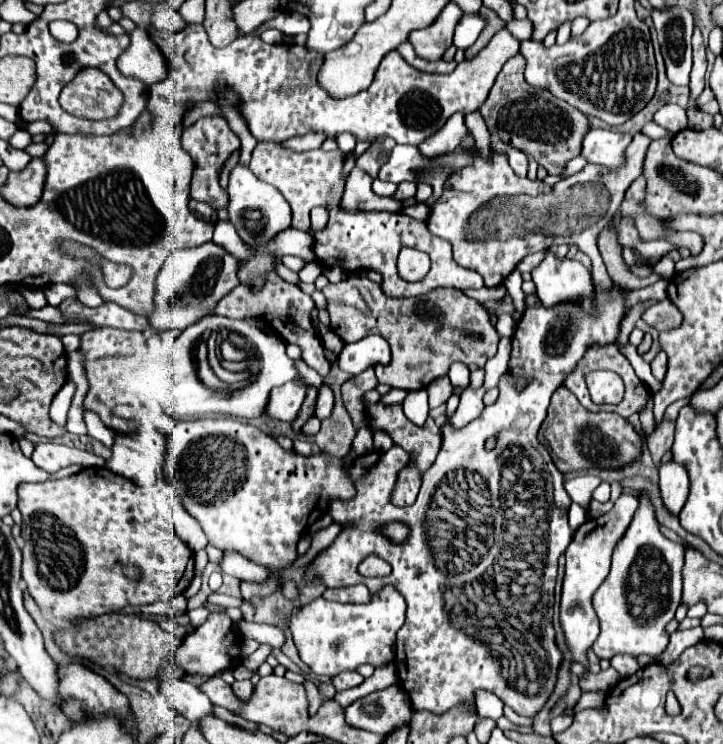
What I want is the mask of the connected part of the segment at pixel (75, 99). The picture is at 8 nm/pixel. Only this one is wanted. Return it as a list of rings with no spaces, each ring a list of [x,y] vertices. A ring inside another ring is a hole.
[[[97,68],[81,70],[59,96],[65,112],[85,120],[115,118],[123,106],[123,100],[125,96],[121,90]]]

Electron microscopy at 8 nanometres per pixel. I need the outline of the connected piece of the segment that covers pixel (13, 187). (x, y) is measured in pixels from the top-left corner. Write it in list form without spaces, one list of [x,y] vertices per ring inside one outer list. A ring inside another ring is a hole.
[[[33,158],[23,170],[11,172],[7,184],[3,186],[3,196],[15,206],[33,206],[43,192],[47,178],[47,162],[43,158]]]

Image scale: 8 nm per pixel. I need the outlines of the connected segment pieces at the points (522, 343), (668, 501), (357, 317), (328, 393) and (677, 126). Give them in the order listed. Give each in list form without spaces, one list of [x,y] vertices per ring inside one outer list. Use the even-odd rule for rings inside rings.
[[[615,286],[609,294],[597,292],[595,306],[585,302],[561,304],[549,310],[525,310],[513,336],[517,338],[517,346],[511,346],[509,368],[499,378],[497,402],[493,406],[487,406],[479,418],[463,428],[455,428],[449,422],[443,426],[441,450],[433,466],[425,472],[421,494],[413,506],[397,508],[389,504],[389,494],[395,484],[397,472],[407,464],[407,454],[399,446],[393,446],[387,452],[363,454],[347,470],[349,478],[355,484],[355,496],[349,500],[333,498],[333,502],[329,504],[329,514],[339,524],[351,522],[353,526],[341,530],[335,542],[313,558],[313,562],[305,570],[305,582],[319,580],[325,588],[365,584],[369,592],[377,592],[377,588],[393,584],[405,596],[407,620],[397,632],[395,666],[401,686],[409,692],[411,708],[415,712],[429,710],[433,714],[445,714],[447,710],[461,704],[473,706],[475,692],[487,690],[499,696],[501,702],[505,706],[511,706],[519,716],[535,716],[551,696],[557,680],[557,668],[561,662],[561,652],[555,646],[555,632],[551,624],[553,588],[557,576],[557,558],[569,546],[573,530],[567,524],[571,498],[563,488],[563,474],[555,468],[549,450],[537,440],[537,434],[541,422],[547,416],[551,394],[557,386],[563,384],[563,378],[583,356],[585,348],[595,342],[615,342],[625,312],[633,304],[649,300],[651,294],[651,288],[629,292],[623,290],[623,294],[619,294],[619,288]],[[513,378],[525,380],[527,384],[523,388],[517,388]],[[491,434],[497,434],[497,446],[493,450],[487,450],[483,444],[485,438],[489,438]],[[483,506],[489,506],[489,520],[465,520],[465,512],[483,512]],[[393,520],[409,524],[411,534],[407,542],[393,544],[373,532],[375,526]],[[371,554],[383,556],[383,560],[391,564],[393,572],[385,578],[375,580],[357,576],[359,562],[363,562]]]
[[[665,460],[659,466],[659,488],[661,488],[661,498],[669,512],[679,514],[687,494],[689,494],[689,474],[687,466],[679,464],[675,460]]]
[[[351,276],[335,286],[325,286],[323,294],[327,298],[327,312],[331,316],[331,330],[339,334],[341,340],[345,342],[357,342],[361,336],[367,334],[379,334],[383,336],[389,346],[391,346],[391,362],[389,364],[377,364],[375,374],[381,384],[387,384],[391,388],[401,388],[401,390],[419,390],[431,384],[431,380],[445,376],[449,366],[453,362],[465,362],[465,364],[477,364],[485,366],[489,358],[497,354],[497,344],[499,344],[499,334],[493,328],[489,320],[489,312],[473,298],[465,296],[461,290],[455,288],[435,288],[423,296],[415,298],[405,298],[405,300],[391,300],[387,298],[377,282],[371,282],[365,276]],[[417,364],[427,364],[431,366],[431,380],[427,380],[427,366],[417,366]]]
[[[323,384],[321,390],[319,390],[319,396],[317,396],[317,410],[315,410],[315,416],[319,420],[331,416],[333,412],[333,402],[335,402],[335,396],[333,396],[333,390],[329,384]]]
[[[665,104],[657,110],[657,114],[653,116],[653,120],[657,124],[661,124],[663,128],[671,130],[671,132],[681,132],[687,128],[687,116],[685,110],[677,104]]]

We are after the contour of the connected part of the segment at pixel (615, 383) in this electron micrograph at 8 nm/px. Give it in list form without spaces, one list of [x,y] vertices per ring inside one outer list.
[[[591,372],[587,386],[593,390],[593,400],[599,404],[617,404],[623,396],[623,380],[615,372]]]

